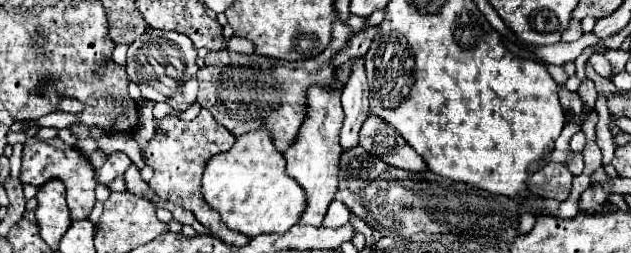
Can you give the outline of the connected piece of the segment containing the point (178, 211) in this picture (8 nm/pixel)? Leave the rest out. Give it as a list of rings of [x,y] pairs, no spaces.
[[[173,206],[173,218],[175,218],[177,222],[181,222],[181,224],[191,224],[199,234],[209,234],[209,232],[195,220],[195,216],[193,216],[189,210],[183,210],[183,208]]]

